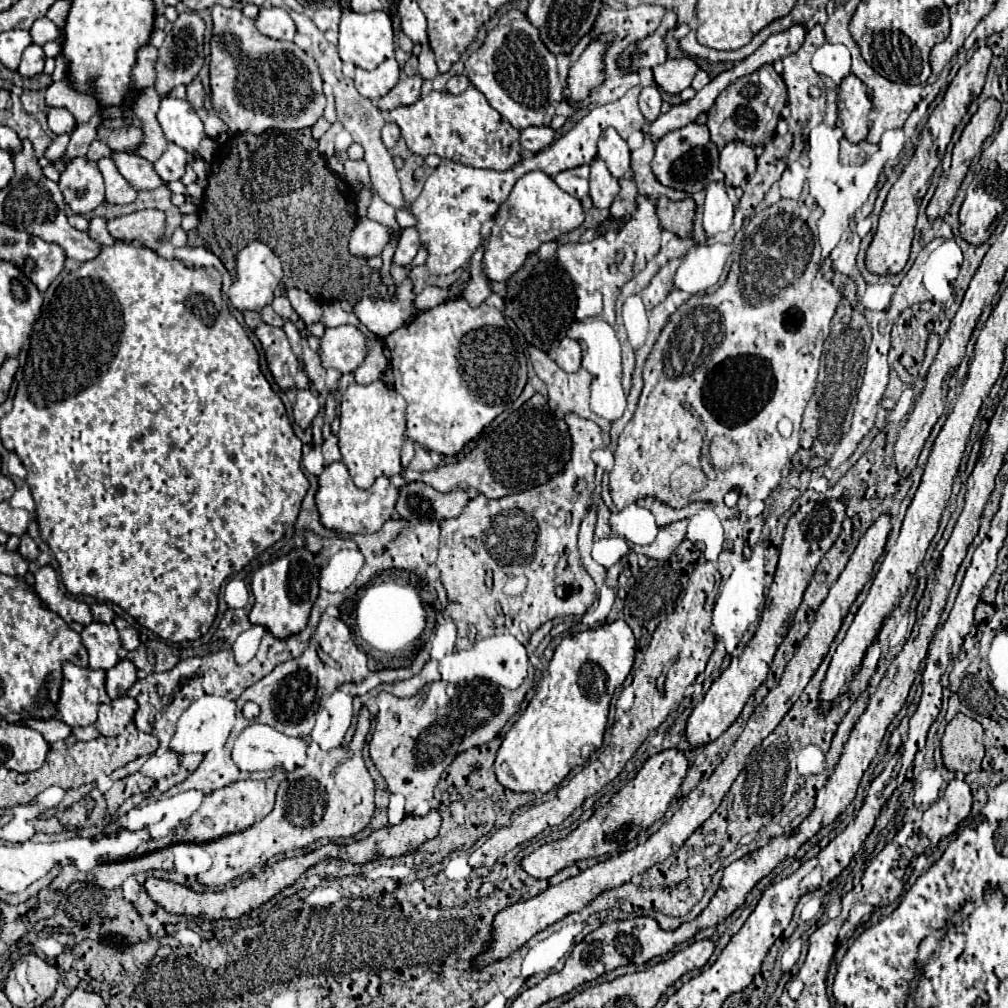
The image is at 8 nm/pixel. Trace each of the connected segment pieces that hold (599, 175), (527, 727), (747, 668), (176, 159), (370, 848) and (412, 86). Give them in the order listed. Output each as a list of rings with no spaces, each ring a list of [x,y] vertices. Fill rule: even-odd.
[[[595,159],[591,163],[591,191],[589,191],[593,205],[599,209],[607,209],[611,207],[617,193],[619,193],[617,179],[609,173],[607,165],[601,159]]]
[[[617,619],[605,627],[565,637],[557,645],[535,697],[505,733],[497,751],[495,775],[503,787],[519,793],[547,793],[557,787],[573,767],[583,765],[583,745],[601,747],[611,699],[631,671],[635,643],[629,625]]]
[[[809,501],[801,505],[789,519],[785,533],[783,533],[783,545],[779,549],[779,563],[775,571],[773,585],[769,589],[767,601],[765,601],[765,611],[761,615],[759,627],[753,635],[753,639],[745,645],[743,653],[731,661],[731,665],[713,681],[711,689],[703,697],[703,701],[693,709],[689,721],[687,721],[687,741],[691,747],[703,747],[711,741],[715,741],[723,731],[727,731],[739,713],[743,711],[747,699],[755,693],[755,689],[765,681],[769,665],[773,661],[773,655],[777,647],[781,645],[783,637],[789,631],[789,625],[793,623],[795,611],[799,609],[799,603],[803,599],[803,593],[809,585],[809,579],[819,563],[819,559],[831,549],[835,543],[839,531],[841,531],[841,521],[845,515],[843,501]]]
[[[169,143],[165,153],[155,161],[155,171],[163,181],[177,181],[185,171],[185,163],[187,151],[183,151],[175,143]]]
[[[431,809],[425,817],[407,815],[399,825],[383,827],[379,831],[373,831],[369,837],[365,837],[361,841],[355,841],[355,843],[349,843],[345,847],[339,847],[339,857],[343,861],[353,861],[353,863],[367,863],[367,861],[377,859],[377,857],[399,857],[399,855],[403,855],[407,851],[417,849],[421,843],[433,839],[439,833],[439,827],[441,827],[441,815],[439,815],[437,809]]]
[[[415,73],[411,77],[399,79],[399,83],[383,99],[379,99],[379,103],[377,103],[379,109],[389,111],[389,109],[395,109],[399,105],[411,105],[411,103],[415,103],[419,99],[421,83],[423,83],[423,79],[421,79],[419,73]]]

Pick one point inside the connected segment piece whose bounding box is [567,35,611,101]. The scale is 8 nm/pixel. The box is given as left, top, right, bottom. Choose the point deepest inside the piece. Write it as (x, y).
(587, 72)

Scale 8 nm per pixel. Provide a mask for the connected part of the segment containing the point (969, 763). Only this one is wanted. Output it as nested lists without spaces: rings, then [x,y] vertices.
[[[957,713],[945,727],[941,739],[943,763],[949,771],[971,773],[983,761],[983,727],[975,719]]]

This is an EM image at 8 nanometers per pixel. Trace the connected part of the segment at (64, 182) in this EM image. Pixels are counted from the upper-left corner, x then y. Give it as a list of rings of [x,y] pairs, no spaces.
[[[87,157],[69,161],[61,173],[59,187],[63,191],[65,203],[73,209],[73,213],[85,215],[105,201],[103,175],[97,167],[97,161],[89,161]]]

